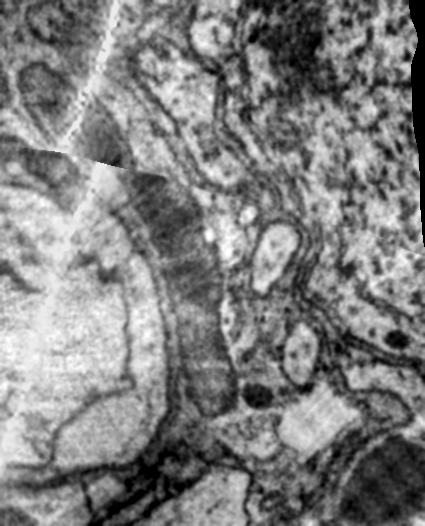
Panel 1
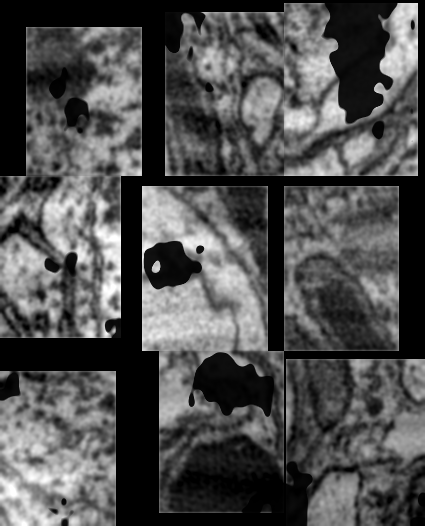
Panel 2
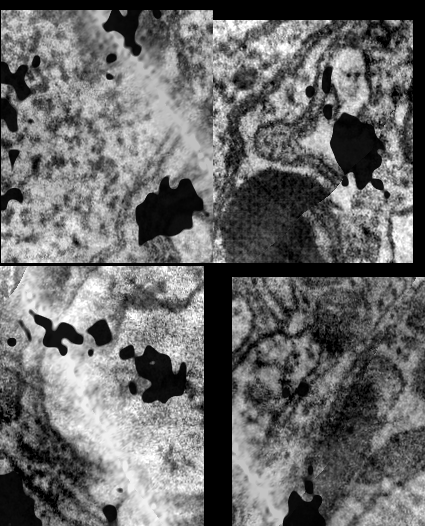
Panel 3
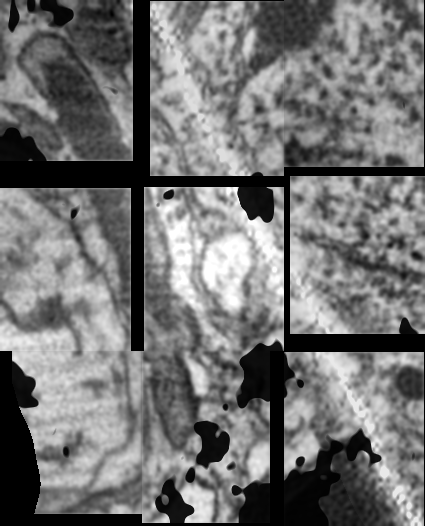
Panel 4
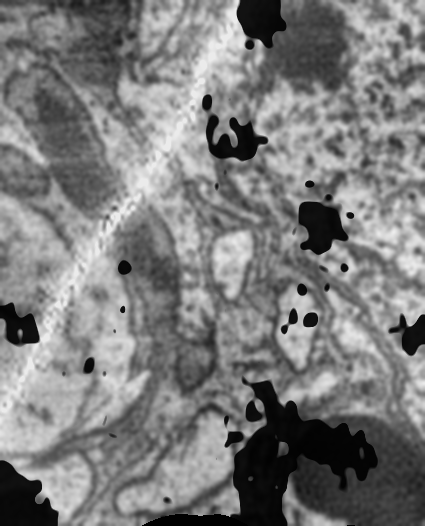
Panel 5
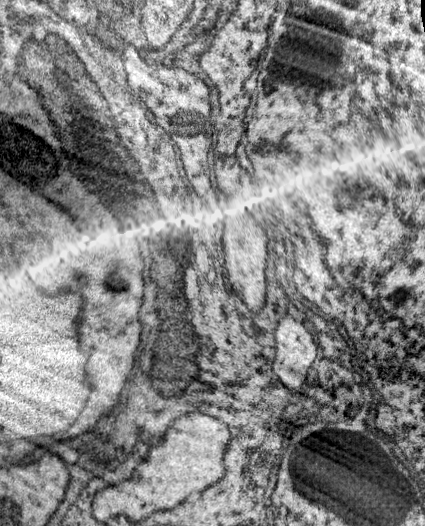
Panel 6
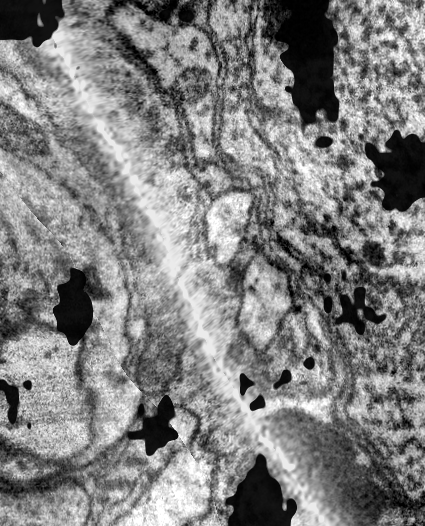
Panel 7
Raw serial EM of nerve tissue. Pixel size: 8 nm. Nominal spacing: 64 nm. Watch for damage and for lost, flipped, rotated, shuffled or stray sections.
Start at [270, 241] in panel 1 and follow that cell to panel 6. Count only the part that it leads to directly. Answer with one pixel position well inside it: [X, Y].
[243, 247]

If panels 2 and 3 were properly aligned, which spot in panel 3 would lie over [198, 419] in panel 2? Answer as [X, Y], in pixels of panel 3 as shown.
[310, 165]

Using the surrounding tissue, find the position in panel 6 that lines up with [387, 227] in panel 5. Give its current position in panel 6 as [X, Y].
[382, 268]

